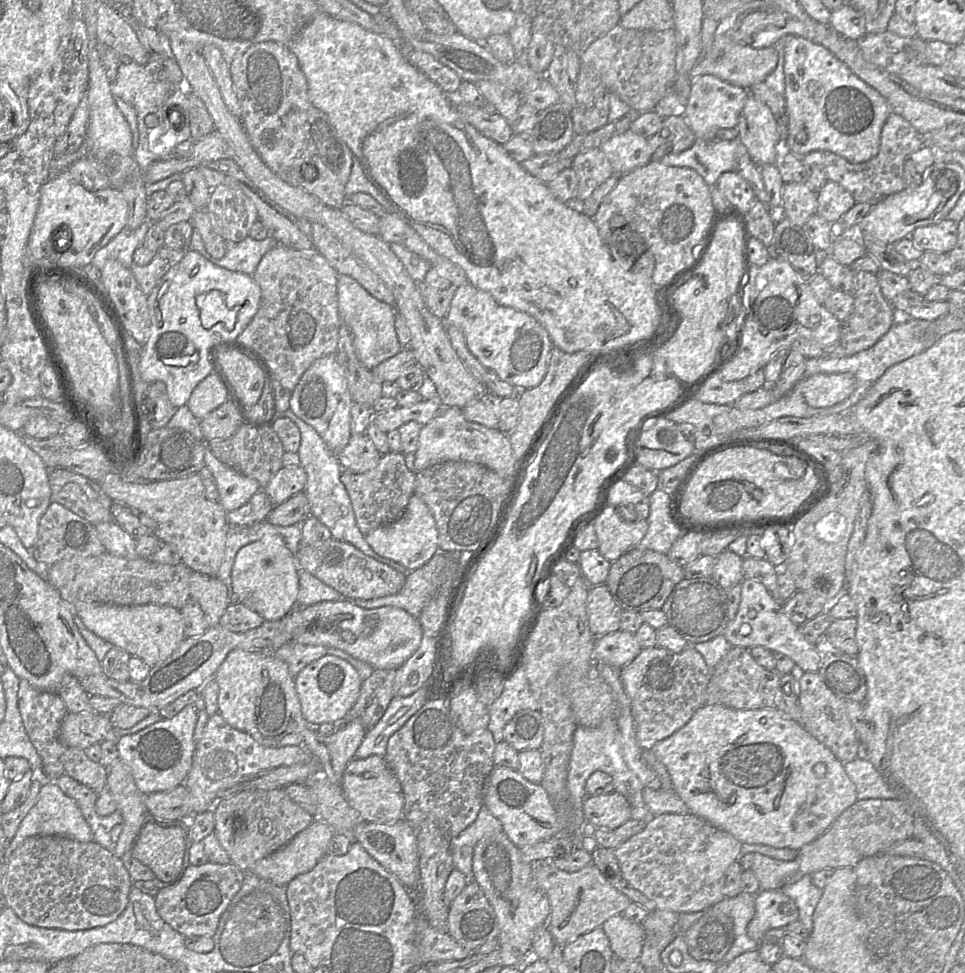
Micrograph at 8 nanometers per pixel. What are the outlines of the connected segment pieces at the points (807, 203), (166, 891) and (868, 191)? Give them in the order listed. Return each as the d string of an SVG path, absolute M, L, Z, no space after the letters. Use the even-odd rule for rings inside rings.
M784 183L781 203L783 217L795 225L803 226L812 215L816 214L816 207L817 192L805 183Z
M207 861L200 866L189 865L179 880L160 889L154 896L156 910L166 923L184 937L195 935L213 937L221 915L240 890L244 876L245 871L232 862L217 864Z
M891 113L886 119L880 134L880 147L876 156L862 163L850 163L843 157L824 152L824 165L827 180L846 189L856 203L874 204L879 200L905 189L903 179L906 159L924 145L922 137L902 116Z

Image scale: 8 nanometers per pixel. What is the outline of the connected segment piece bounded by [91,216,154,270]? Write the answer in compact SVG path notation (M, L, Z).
M147 218L136 229L124 227L105 246L94 255L91 264L101 270L108 260L117 260L123 266L130 268L133 262L134 251L142 245L148 229L154 221Z

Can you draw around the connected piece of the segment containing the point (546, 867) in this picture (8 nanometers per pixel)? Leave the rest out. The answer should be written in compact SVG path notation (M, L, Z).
M543 860L531 862L531 869L538 888L549 900L550 914L546 926L555 943L560 945L600 927L608 918L622 914L631 903L626 895L606 880L594 864L568 873L556 868L552 860Z

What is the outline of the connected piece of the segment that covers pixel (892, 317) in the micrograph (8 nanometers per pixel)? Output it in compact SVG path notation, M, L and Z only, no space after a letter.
M856 271L852 295L854 298L852 312L844 322L841 322L842 329L839 340L833 346L823 348L826 356L833 358L848 357L870 348L888 332L898 318L896 310L881 293L876 274Z

